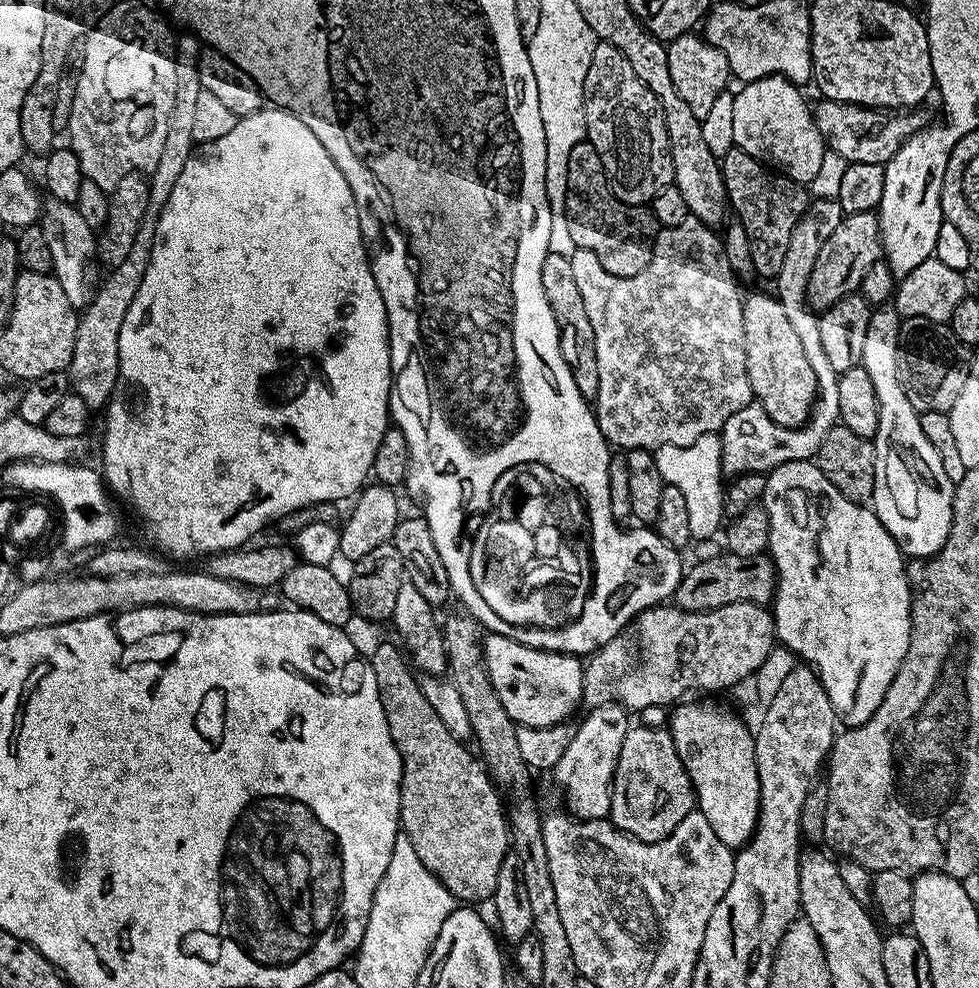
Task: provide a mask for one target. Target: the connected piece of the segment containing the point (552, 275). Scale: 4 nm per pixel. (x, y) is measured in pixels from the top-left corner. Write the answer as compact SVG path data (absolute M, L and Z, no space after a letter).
M549 252L542 262L542 290L546 290L546 302L554 310L554 318L560 331L560 349L570 374L574 374L574 383L586 398L595 398L598 394L598 354L594 346L594 326L586 315L586 305L582 303L582 293L578 291L578 282L574 279L574 270L570 267L569 257Z

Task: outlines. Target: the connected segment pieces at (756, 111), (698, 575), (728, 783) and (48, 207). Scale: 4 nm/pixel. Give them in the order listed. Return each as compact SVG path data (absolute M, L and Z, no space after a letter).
M767 76L757 80L749 80L739 93L733 95L734 102L734 145L750 154L754 159L769 166L775 166L783 175L789 176L796 184L811 185L821 169L826 145L816 125L816 118L810 104L804 101L799 87L784 76Z
M721 552L714 558L697 561L691 566L689 571L687 569L683 573L672 595L673 603L688 612L708 612L710 609L720 609L734 602L750 601L751 604L767 605L775 597L776 568L767 553L745 558Z
M692 702L677 703L670 712L670 731L674 738L674 746L678 750L678 758L686 774L690 774L690 782L696 791L696 808L706 818L706 822L710 822L714 834L722 838L724 845L739 850L754 834L760 813L753 729L751 727L748 729L730 709L723 708L720 704L688 703Z
M45 199L38 221L40 229L44 231L44 241L50 250L52 259L51 275L56 277L58 286L62 286L66 298L70 298L70 306L83 310L91 303L98 287L96 268L88 264L98 256L98 236L90 227L86 226L86 218L78 214L75 204L67 204L61 200Z

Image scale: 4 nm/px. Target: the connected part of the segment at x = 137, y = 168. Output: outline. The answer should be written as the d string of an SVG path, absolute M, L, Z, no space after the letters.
M113 3L112 9L87 33L84 40L84 61L80 76L76 80L76 93L70 110L66 135L69 136L70 147L74 154L78 154L78 162L82 166L85 177L93 180L103 192L111 194L126 178L126 174L138 172L141 174L151 173L154 166L158 166L158 157L162 154L162 145L166 139L166 122L170 122L170 109L174 107L174 70L176 69L175 59L164 49L164 40L160 37L160 20L144 4L120 4Z

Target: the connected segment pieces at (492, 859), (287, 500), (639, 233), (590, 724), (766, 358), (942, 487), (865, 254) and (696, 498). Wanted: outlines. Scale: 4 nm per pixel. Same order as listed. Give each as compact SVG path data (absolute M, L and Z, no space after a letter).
M393 644L378 645L370 655L370 663L378 678L378 698L390 726L390 738L394 738L394 746L402 758L400 826L403 835L410 838L414 854L422 858L422 866L426 866L426 870L430 870L430 874L434 874L434 878L450 890L457 902L491 901L494 886L498 886L498 866L502 866L502 858L510 852L510 833L501 793L485 765L468 753L469 745L450 734L450 730L442 724L442 718L434 714L430 702L426 702L422 694L420 680L414 675L401 649Z
M275 106L261 107L260 111L241 116L237 119L234 130L225 134L223 138L214 138L214 142L206 142L199 145L193 151L191 158L186 162L179 176L170 198L158 218L156 233L152 239L152 253L150 262L146 266L146 274L142 278L142 286L138 286L138 294L134 294L134 302L130 302L130 310L126 310L126 318L122 318L122 330L118 334L118 366L120 367L120 379L116 381L116 390L112 393L112 399L106 405L108 412L108 429L104 432L104 468L102 467L102 479L111 495L132 503L132 508L148 523L148 536L157 544L163 555L169 558L175 556L197 556L203 558L214 552L230 552L245 547L267 524L275 525L286 514L290 514L299 508L305 508L311 504L326 504L329 502L341 502L349 496L355 497L365 487L369 479L374 453L378 451L378 442L382 442L382 434L390 426L390 409L388 403L392 397L392 363L390 362L390 346L388 345L388 315L386 306L382 302L382 294L374 282L370 252L364 243L364 235L360 229L358 218L358 206L354 202L354 194L348 185L348 178L338 170L334 158L326 154L326 146L314 138L310 126L298 119L293 112L287 112L285 108Z
M587 142L570 150L564 217L577 248L590 250L610 274L633 276L646 270L656 245L656 218L647 207L622 202L612 193L602 158L598 158L598 150Z
M616 701L602 703L587 714L573 731L570 745L552 769L552 775L567 795L566 806L571 815L581 820L601 820L608 816L613 774L630 721L627 709Z
M756 292L753 296L743 297L742 330L746 342L746 374L750 378L750 386L755 403L766 410L768 417L778 426L787 428L803 428L812 407L816 404L816 375L814 366L806 358L806 350L802 350L802 338L798 338L790 318L786 318L786 310L775 295L767 296L764 292Z
M884 306L873 311L870 326L866 330L866 346L862 346L862 367L874 382L874 394L878 394L878 430L874 437L876 445L876 473L874 474L874 494L871 509L876 517L886 526L886 530L895 536L905 557L927 558L933 556L946 542L952 525L952 494L954 485L946 478L946 470L942 470L942 462L930 446L926 434L922 434L920 413L910 406L910 398L902 390L902 382L898 378L898 334L901 317L891 307Z
M876 212L850 214L838 222L834 234L826 238L818 259L814 261L814 270L810 270L810 282L806 303L809 309L823 310L838 302L843 296L855 293L860 287L866 270L874 266L874 262L881 259L880 246L880 217Z
M707 432L685 448L667 444L655 449L658 474L662 474L665 484L678 486L678 490L682 490L683 496L686 497L686 515L690 518L690 534L693 541L713 539L721 531L726 520L724 514L726 488L723 483L720 485L720 476L722 477L720 442L721 437L717 433Z

